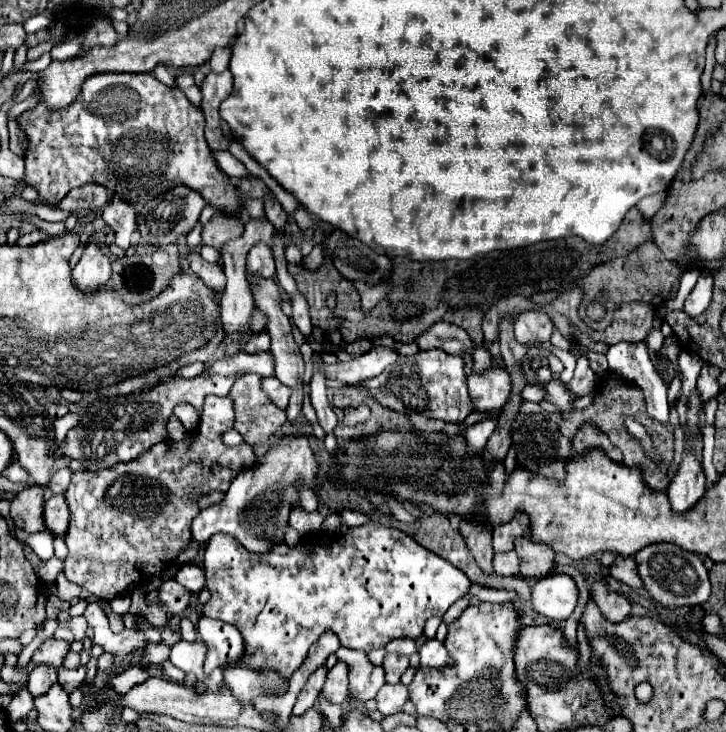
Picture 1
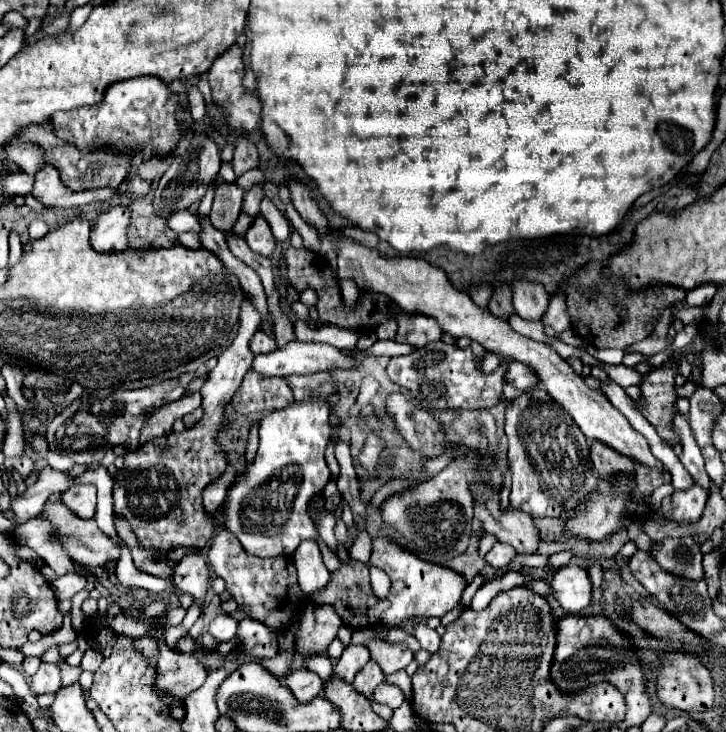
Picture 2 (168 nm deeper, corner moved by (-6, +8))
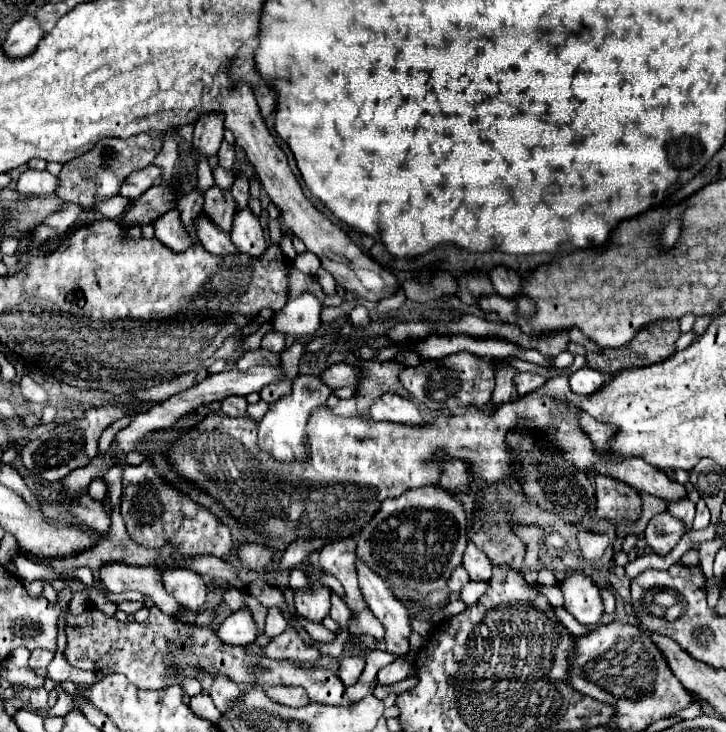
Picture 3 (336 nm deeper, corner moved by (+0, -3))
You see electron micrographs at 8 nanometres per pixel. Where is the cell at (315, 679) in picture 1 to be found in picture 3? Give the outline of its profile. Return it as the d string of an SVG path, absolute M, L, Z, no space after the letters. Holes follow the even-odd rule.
M272 686L272 688L266 688L266 694L278 704L292 706L292 708L310 704L310 698L306 696L306 690L302 690L302 686Z

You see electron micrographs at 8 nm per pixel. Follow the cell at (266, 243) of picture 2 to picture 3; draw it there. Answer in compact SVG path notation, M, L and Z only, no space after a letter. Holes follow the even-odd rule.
M242 208L234 214L234 228L230 232L230 238L238 252L248 254L252 258L262 256L266 250L262 226L258 218L250 212L250 208Z

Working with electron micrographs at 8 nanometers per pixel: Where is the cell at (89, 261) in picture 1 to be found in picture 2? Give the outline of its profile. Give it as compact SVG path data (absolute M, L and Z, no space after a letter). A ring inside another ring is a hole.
M116 205L92 219L92 247L98 251L124 251L128 247L130 209Z

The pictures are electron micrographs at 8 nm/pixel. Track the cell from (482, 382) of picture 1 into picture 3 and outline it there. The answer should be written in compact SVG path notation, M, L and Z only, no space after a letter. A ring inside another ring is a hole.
M520 372L520 374L516 374L516 378L514 378L514 386L516 386L516 390L518 390L520 396L526 396L526 394L534 392L534 390L540 388L544 382L546 382L544 376L540 376L540 374L530 374L530 372Z

